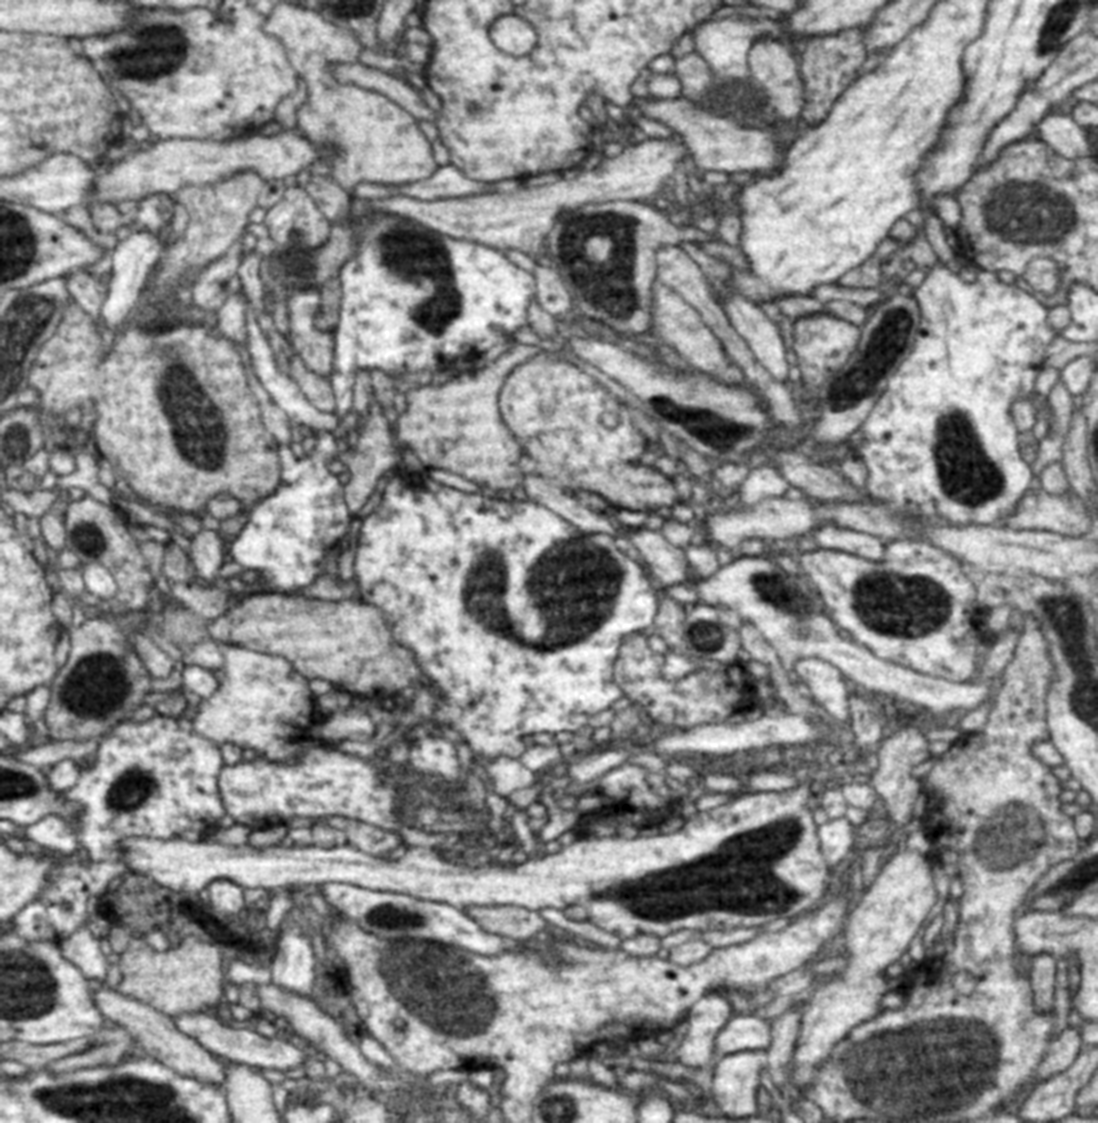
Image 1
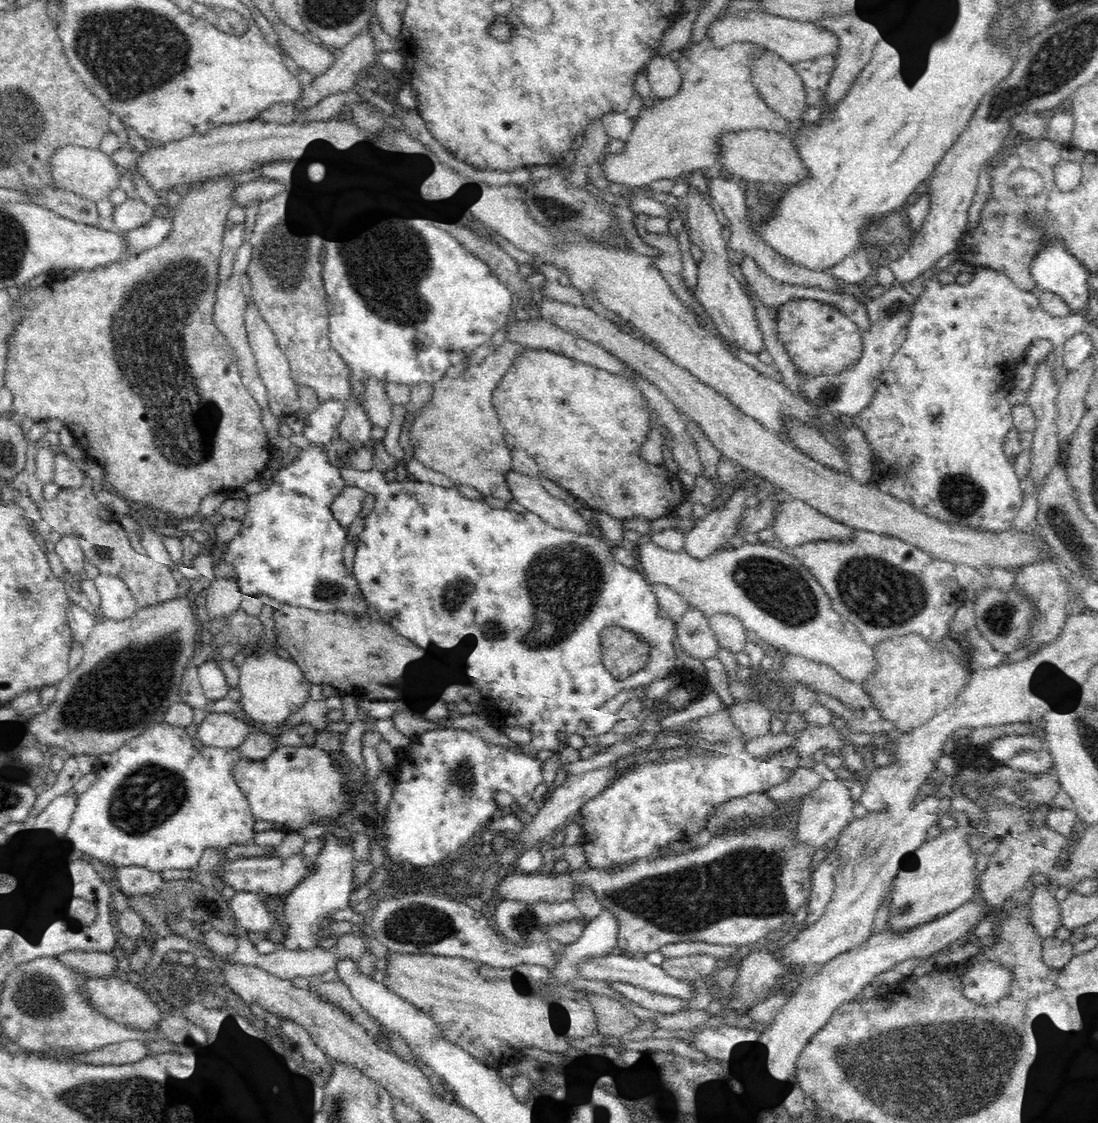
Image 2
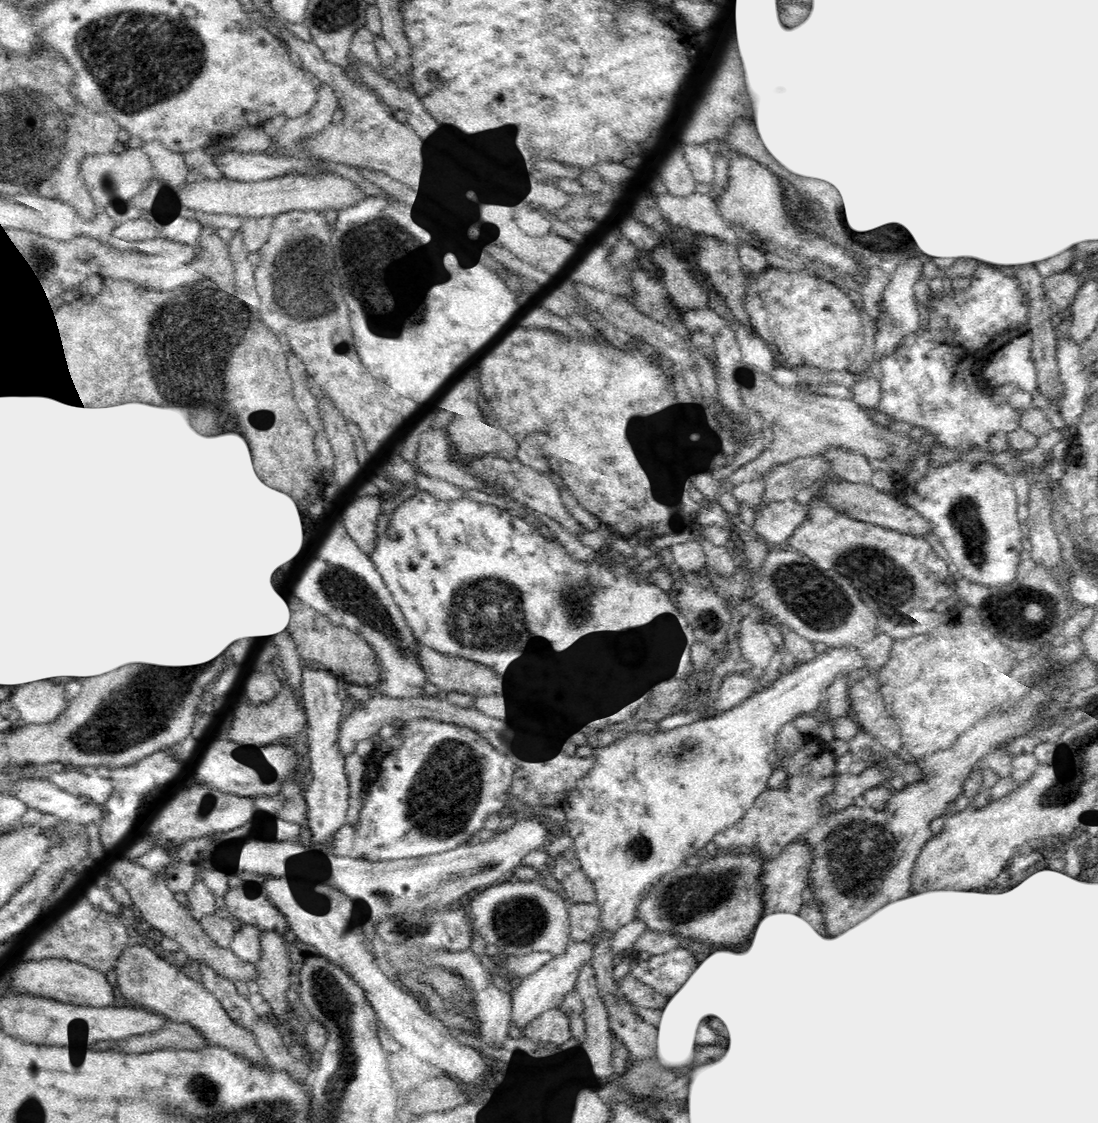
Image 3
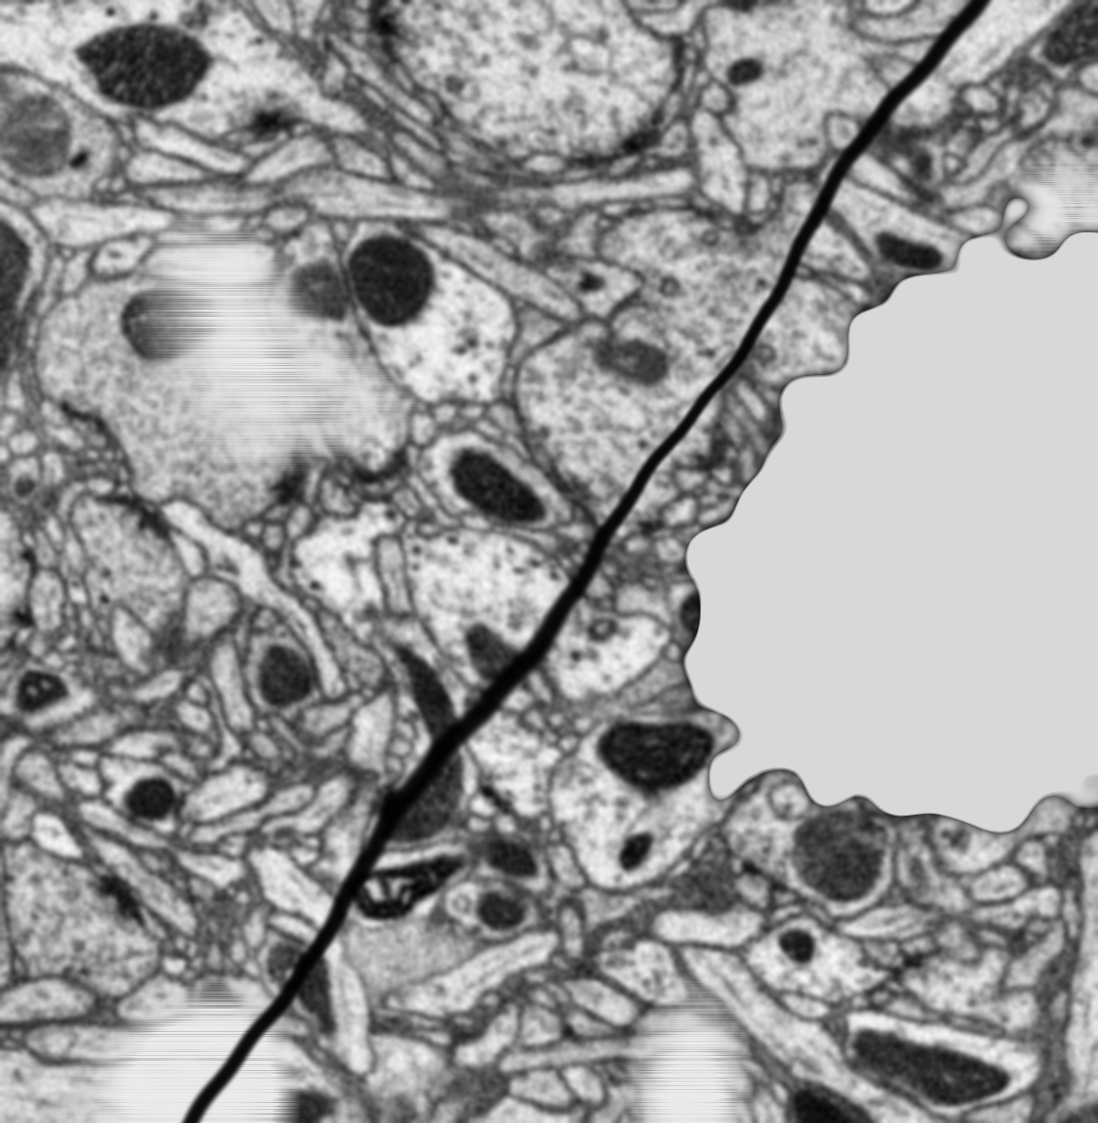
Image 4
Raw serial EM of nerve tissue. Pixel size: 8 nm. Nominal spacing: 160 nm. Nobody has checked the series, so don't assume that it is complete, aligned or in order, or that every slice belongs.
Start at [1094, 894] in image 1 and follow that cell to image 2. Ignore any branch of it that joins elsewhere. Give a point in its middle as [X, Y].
[1077, 910]

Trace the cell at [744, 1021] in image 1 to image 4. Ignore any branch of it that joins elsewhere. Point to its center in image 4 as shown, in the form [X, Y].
[590, 993]

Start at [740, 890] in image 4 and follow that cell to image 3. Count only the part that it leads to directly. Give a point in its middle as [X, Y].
[784, 880]

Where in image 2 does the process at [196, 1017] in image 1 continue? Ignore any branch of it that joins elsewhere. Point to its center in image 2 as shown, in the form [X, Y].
[44, 1009]

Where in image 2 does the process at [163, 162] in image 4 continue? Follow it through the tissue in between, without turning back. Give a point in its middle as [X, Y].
[92, 173]

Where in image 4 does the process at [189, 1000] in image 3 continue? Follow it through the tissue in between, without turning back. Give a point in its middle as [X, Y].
[162, 1000]

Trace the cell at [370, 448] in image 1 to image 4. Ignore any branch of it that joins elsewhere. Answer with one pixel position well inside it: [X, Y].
[391, 561]

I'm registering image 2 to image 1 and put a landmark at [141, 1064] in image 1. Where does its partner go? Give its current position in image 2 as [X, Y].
[155, 1069]

